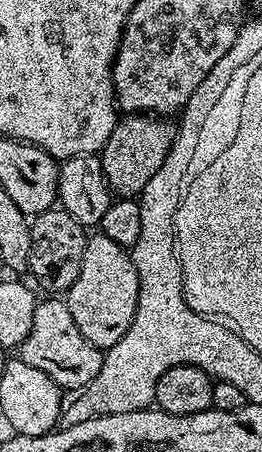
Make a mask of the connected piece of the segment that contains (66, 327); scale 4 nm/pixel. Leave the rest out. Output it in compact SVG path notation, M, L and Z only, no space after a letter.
M40 300L33 311L33 327L29 327L29 335L17 346L18 360L29 363L29 367L37 367L37 371L45 371L49 379L53 379L64 390L82 391L97 371L101 371L104 350L97 348L81 330L73 323L73 315L69 311L66 300Z

